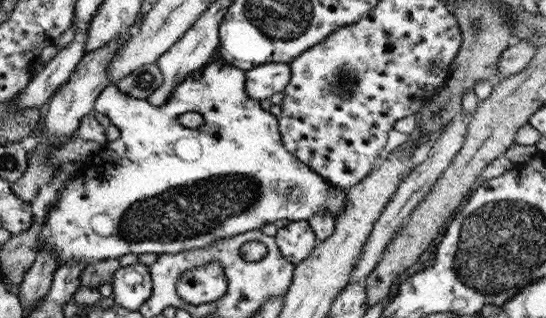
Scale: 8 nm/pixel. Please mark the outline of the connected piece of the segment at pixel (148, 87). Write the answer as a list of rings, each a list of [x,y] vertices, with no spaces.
[[[155,63],[131,70],[116,83],[117,89],[135,99],[145,100],[151,91],[161,85],[159,71]]]

